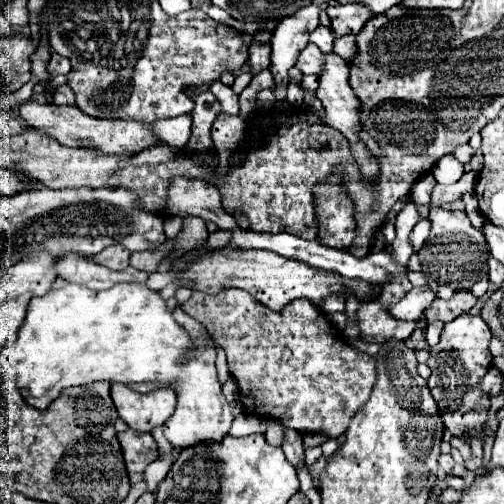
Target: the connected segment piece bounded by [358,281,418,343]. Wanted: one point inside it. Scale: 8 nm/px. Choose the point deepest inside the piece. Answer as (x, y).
(377, 325)

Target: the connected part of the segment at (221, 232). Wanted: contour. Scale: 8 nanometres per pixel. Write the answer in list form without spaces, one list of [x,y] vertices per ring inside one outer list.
[[[218,229],[216,233],[212,233],[212,235],[208,237],[208,245],[210,245],[212,249],[222,249],[222,247],[226,247],[226,245],[230,243],[230,237],[232,237],[232,231],[228,231],[228,229]]]

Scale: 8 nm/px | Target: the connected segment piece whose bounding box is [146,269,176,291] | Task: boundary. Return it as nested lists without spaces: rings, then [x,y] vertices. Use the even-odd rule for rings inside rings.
[[[174,269],[174,271],[166,271],[166,273],[152,273],[146,283],[148,283],[150,289],[160,291],[160,289],[166,287],[168,283],[172,283],[174,279],[176,279],[176,269]]]

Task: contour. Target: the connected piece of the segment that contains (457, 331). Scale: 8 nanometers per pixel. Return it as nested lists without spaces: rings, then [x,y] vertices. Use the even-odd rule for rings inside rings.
[[[464,313],[462,317],[444,325],[440,343],[430,349],[430,359],[426,361],[426,365],[432,371],[428,379],[428,387],[438,405],[438,413],[444,421],[444,427],[458,439],[464,439],[464,435],[468,435],[468,439],[464,441],[470,445],[472,457],[464,461],[464,465],[470,471],[478,471],[482,467],[482,457],[484,457],[480,431],[482,431],[482,425],[486,423],[490,397],[482,393],[480,383],[492,363],[492,355],[488,351],[490,339],[492,339],[492,333],[482,317]]]

